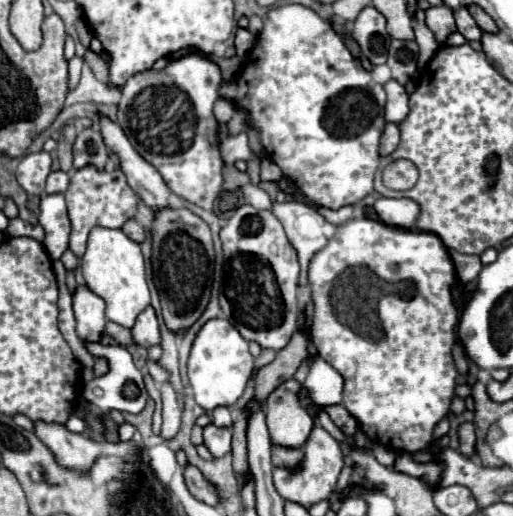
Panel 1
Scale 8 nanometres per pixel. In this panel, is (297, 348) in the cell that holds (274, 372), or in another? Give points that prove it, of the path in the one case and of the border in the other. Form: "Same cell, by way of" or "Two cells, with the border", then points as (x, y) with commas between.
Same cell, by way of (282, 358)

